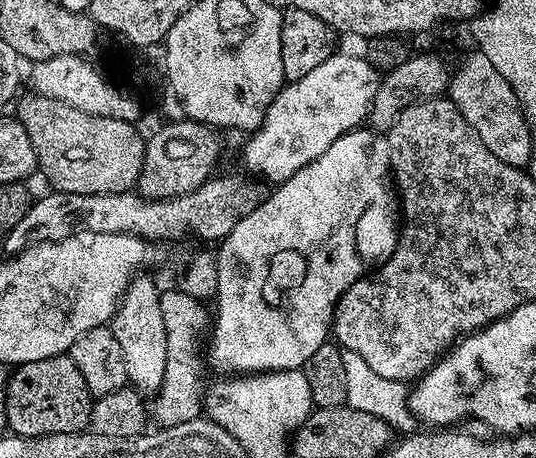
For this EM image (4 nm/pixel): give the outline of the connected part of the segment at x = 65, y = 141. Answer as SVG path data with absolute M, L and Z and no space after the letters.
M37 93L23 94L17 100L16 117L24 129L28 129L28 137L32 137L32 149L36 149L38 158L37 170L46 174L49 185L55 191L64 193L84 193L85 195L103 195L104 193L124 193L134 191L138 185L140 169L144 165L144 149L146 139L137 131L134 123L126 123L122 119L89 115L64 101L56 101Z

